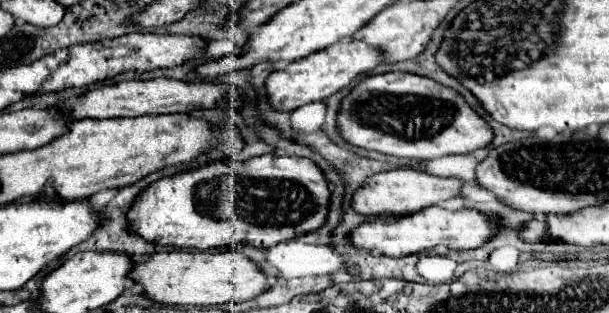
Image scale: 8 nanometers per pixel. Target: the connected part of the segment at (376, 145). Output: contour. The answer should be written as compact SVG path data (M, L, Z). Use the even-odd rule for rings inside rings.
M390 71L380 75L370 75L360 81L348 95L342 97L340 109L336 115L336 129L340 137L354 145L368 151L378 151L384 155L406 157L406 159L434 159L442 155L456 155L456 153L470 153L476 151L492 141L492 131L488 129L486 121L470 109L470 105L458 95L456 91L442 87L440 83L420 77L414 73Z

